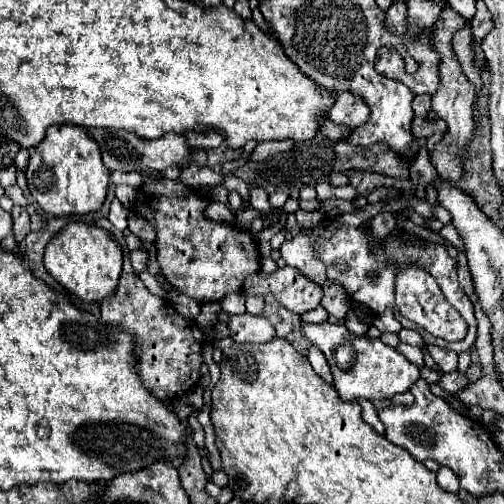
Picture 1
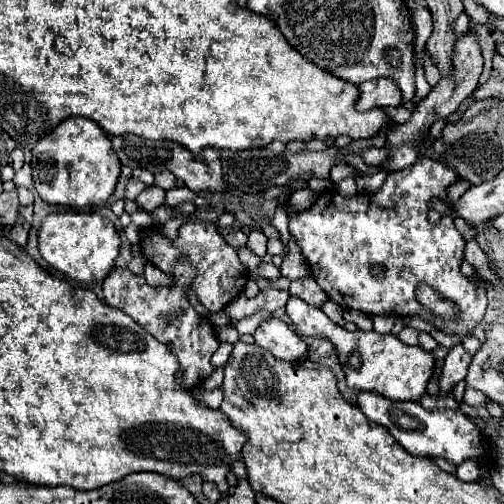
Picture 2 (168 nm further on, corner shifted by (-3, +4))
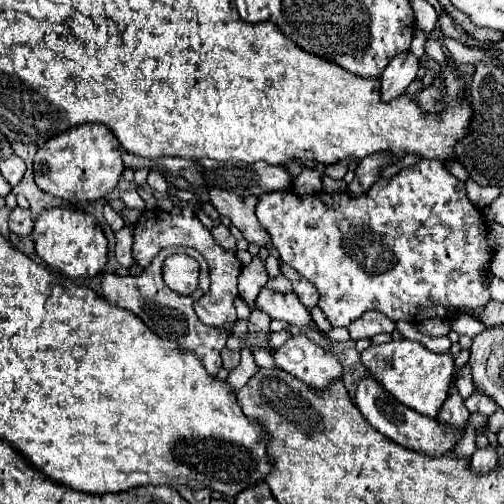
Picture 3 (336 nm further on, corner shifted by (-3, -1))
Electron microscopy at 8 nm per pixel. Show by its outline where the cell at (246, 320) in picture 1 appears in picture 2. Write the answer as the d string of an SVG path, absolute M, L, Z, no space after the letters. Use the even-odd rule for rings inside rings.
M268 319L260 325L260 329L254 333L256 343L270 351L274 357L288 361L288 363L302 363L310 359L306 341L296 335L292 327L288 327L280 319Z

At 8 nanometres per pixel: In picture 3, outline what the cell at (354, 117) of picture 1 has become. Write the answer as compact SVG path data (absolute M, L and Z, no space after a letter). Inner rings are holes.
M412 52L398 54L380 76L380 96L384 102L390 102L408 88L408 84L414 80L418 72L418 58ZM412 76L412 78L410 78Z

